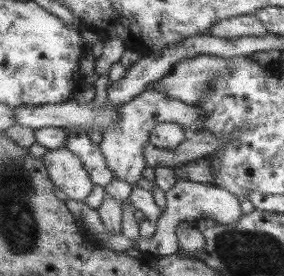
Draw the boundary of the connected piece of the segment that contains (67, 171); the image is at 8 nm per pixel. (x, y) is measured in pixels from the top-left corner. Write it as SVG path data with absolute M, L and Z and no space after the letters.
M66 147L48 150L42 158L51 180L69 198L84 202L95 187L82 159Z

